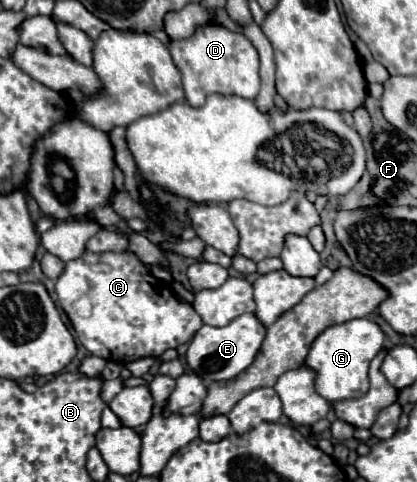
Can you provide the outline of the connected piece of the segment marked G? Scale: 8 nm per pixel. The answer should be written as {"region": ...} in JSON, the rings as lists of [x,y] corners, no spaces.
{"region":[[[355,318],[343,324],[329,326],[311,344],[305,364],[317,372],[315,388],[327,402],[337,402],[345,398],[359,398],[369,390],[367,370],[371,360],[383,350],[385,334],[377,322],[369,318]]]}

